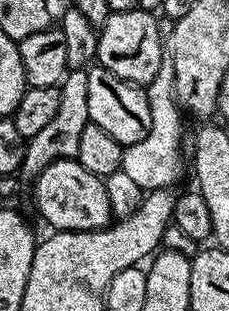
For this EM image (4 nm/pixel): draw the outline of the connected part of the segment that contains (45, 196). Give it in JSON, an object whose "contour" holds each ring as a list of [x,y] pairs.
{"contour":[[[75,159],[56,161],[38,173],[33,185],[33,201],[41,217],[53,231],[95,231],[105,229],[114,220],[111,203],[107,203],[107,191],[102,178],[91,175]]]}

